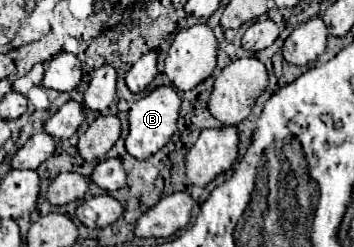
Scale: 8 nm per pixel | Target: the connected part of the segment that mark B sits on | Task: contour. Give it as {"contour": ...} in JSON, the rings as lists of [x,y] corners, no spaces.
{"contour":[[[156,87],[152,93],[142,97],[140,101],[136,101],[128,113],[130,133],[126,137],[126,151],[136,159],[148,159],[156,151],[160,151],[176,131],[180,103],[182,101],[174,87]]]}

